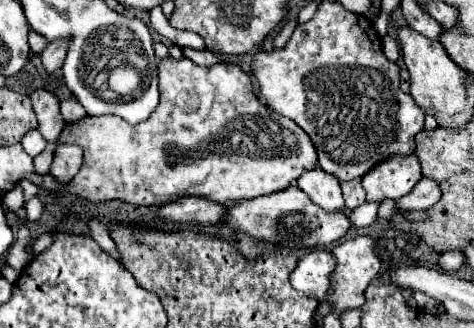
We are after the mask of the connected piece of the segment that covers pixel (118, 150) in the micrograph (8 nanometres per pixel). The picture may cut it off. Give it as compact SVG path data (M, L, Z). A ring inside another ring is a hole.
M189 58L161 60L159 62L159 92L161 92L159 106L155 108L155 112L145 122L141 122L137 126L129 126L127 122L123 122L117 116L85 116L77 122L65 124L65 128L63 128L61 136L57 138L55 146L77 144L83 150L83 166L77 172L77 176L71 182L67 182L67 192L79 194L79 196L83 196L91 202L123 200L123 202L131 202L135 206L153 206L153 204L163 206L163 204L175 202L177 198L183 198L183 196L197 196L197 198L207 198L207 200L225 204L225 202L237 202L237 200L243 200L243 198L259 198L259 196L265 196L265 194L271 194L271 192L285 190L287 186L291 186L297 180L297 176L303 170L311 170L311 168L317 166L317 150L315 150L311 138L307 136L307 132L301 126L297 126L291 118L279 116L279 114L271 112L265 104L261 104L259 98L253 92L251 78L237 64L219 62L219 64L213 64L213 66L197 66Z

